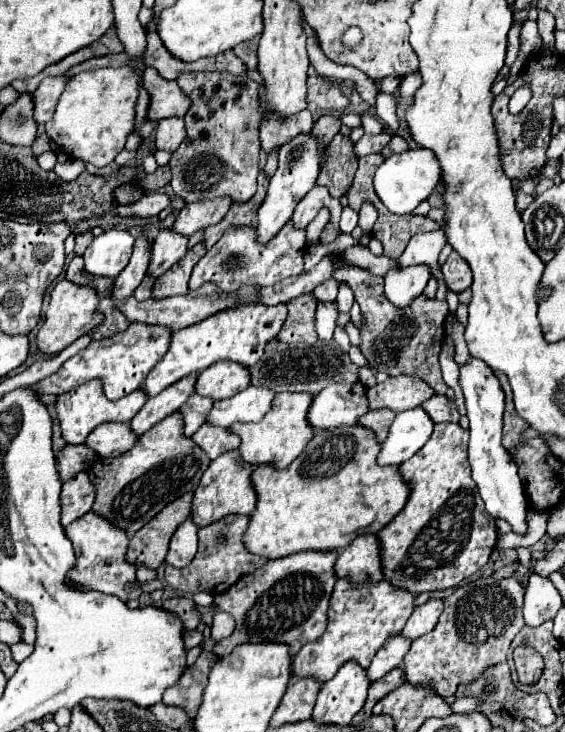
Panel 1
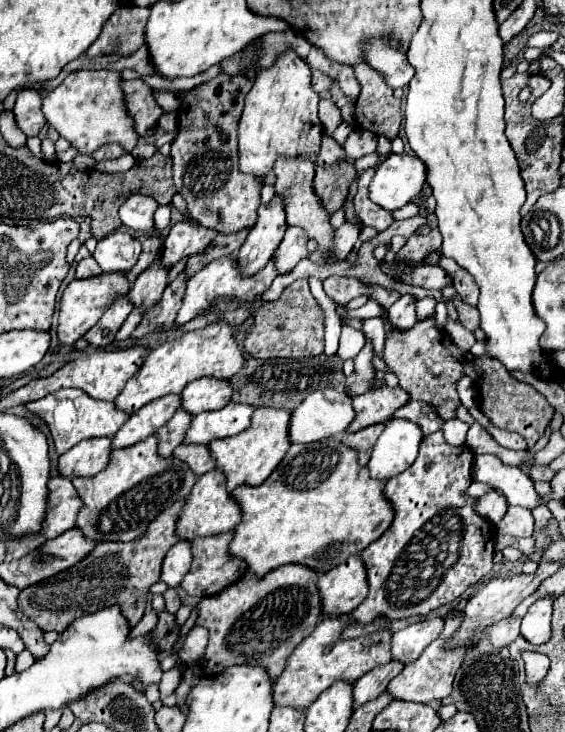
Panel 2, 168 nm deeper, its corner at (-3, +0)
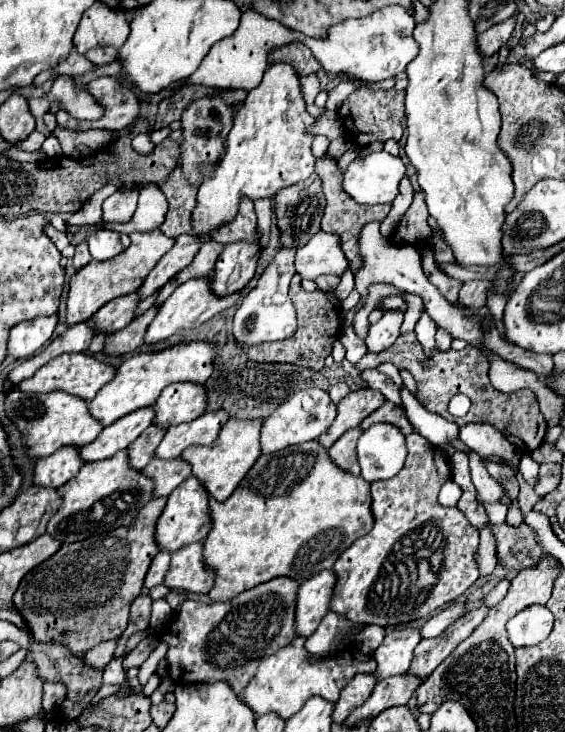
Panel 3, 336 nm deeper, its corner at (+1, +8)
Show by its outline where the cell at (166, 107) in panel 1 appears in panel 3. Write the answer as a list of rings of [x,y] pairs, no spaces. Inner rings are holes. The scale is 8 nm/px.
[[[99,77],[91,81],[87,89],[105,107],[105,115],[99,121],[91,123],[91,121],[77,121],[69,117],[67,113],[57,111],[59,127],[63,129],[67,127],[73,131],[87,131],[87,129],[97,129],[97,127],[109,129],[109,131],[123,131],[139,117],[139,109],[141,109],[139,99],[135,97],[131,89],[117,83],[117,77]]]

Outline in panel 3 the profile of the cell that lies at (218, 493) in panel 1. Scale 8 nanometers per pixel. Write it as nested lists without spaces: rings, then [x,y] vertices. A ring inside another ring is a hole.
[[[197,477],[185,479],[179,487],[173,489],[173,493],[167,497],[167,505],[157,521],[157,543],[161,549],[177,551],[183,545],[203,541],[205,535],[209,535],[211,519],[209,519],[209,493],[205,493],[205,487],[201,487],[201,481]]]

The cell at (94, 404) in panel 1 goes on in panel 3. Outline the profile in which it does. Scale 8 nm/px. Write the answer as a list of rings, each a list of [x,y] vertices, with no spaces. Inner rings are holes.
[[[11,389],[5,399],[5,413],[7,417],[17,423],[21,429],[25,443],[29,447],[29,455],[33,457],[49,457],[59,447],[65,445],[77,445],[83,447],[91,443],[101,433],[101,423],[89,415],[89,405],[81,397],[63,393],[63,391],[51,391],[51,393],[21,393],[19,389]]]

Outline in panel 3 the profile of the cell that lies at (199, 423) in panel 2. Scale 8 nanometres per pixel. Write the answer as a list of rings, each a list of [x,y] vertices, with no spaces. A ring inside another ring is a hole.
[[[217,409],[213,413],[203,413],[195,421],[169,427],[155,455],[161,459],[171,459],[171,457],[179,457],[181,451],[187,449],[189,445],[195,445],[195,443],[211,445],[227,421],[229,421],[229,413],[225,409]]]

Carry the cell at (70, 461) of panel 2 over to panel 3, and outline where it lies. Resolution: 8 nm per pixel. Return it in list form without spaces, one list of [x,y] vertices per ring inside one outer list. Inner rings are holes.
[[[61,447],[61,451],[37,461],[35,483],[43,487],[61,487],[77,475],[81,465],[79,447]]]

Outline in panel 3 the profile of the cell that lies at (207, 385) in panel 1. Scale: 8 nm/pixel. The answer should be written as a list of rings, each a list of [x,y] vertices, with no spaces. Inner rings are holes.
[[[173,383],[165,387],[159,399],[153,403],[153,423],[161,427],[193,421],[205,411],[205,385],[201,383]]]

